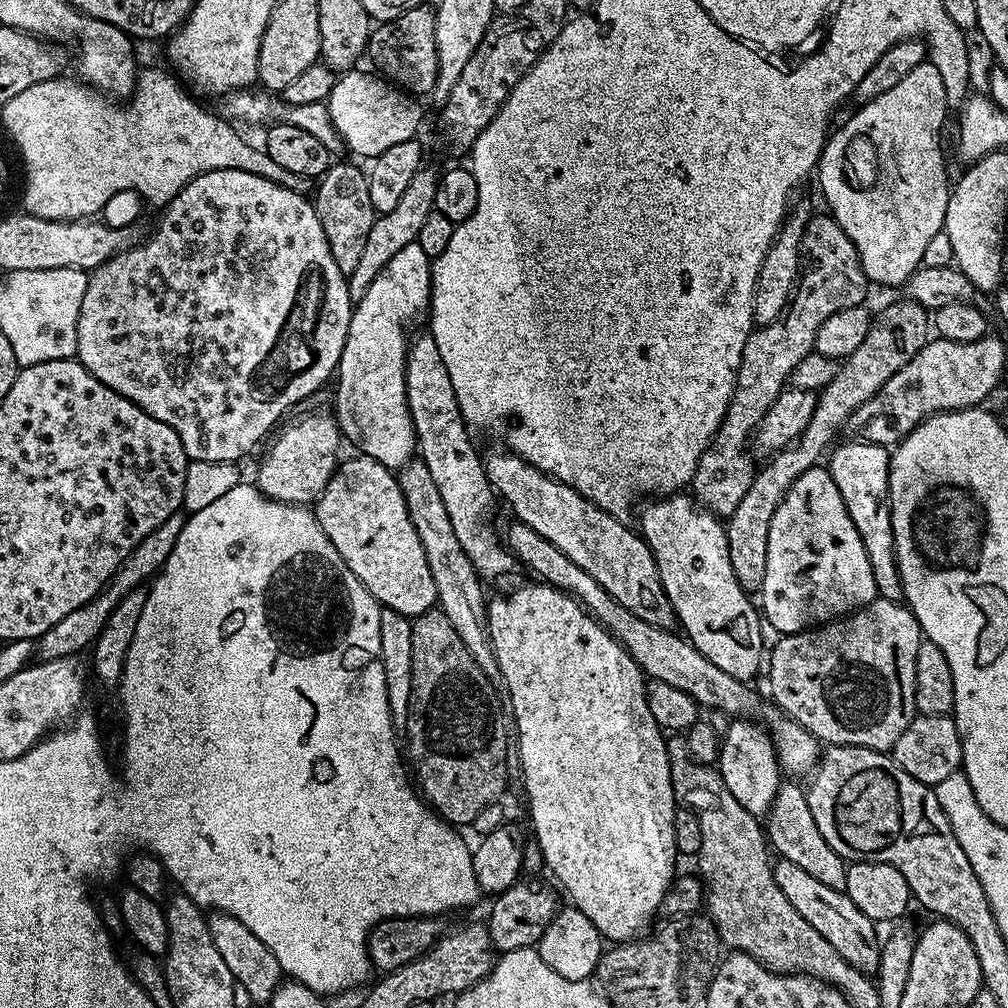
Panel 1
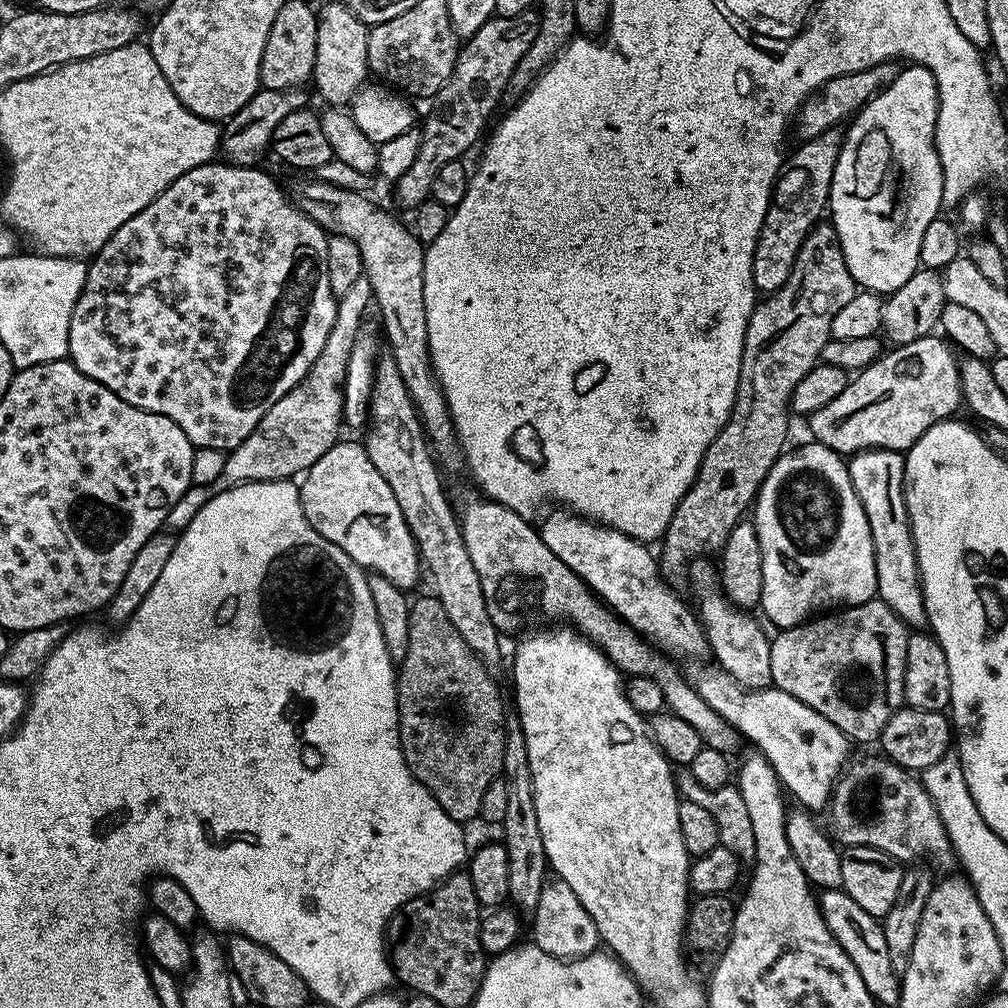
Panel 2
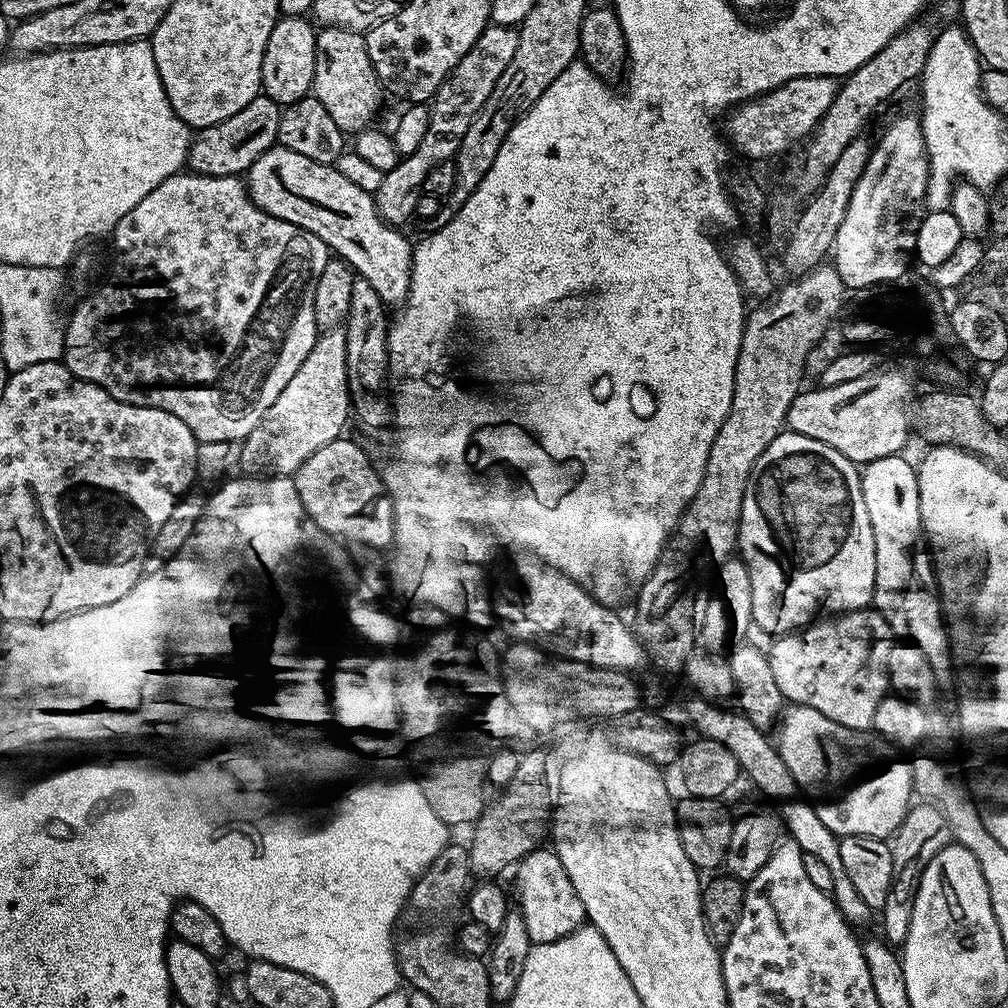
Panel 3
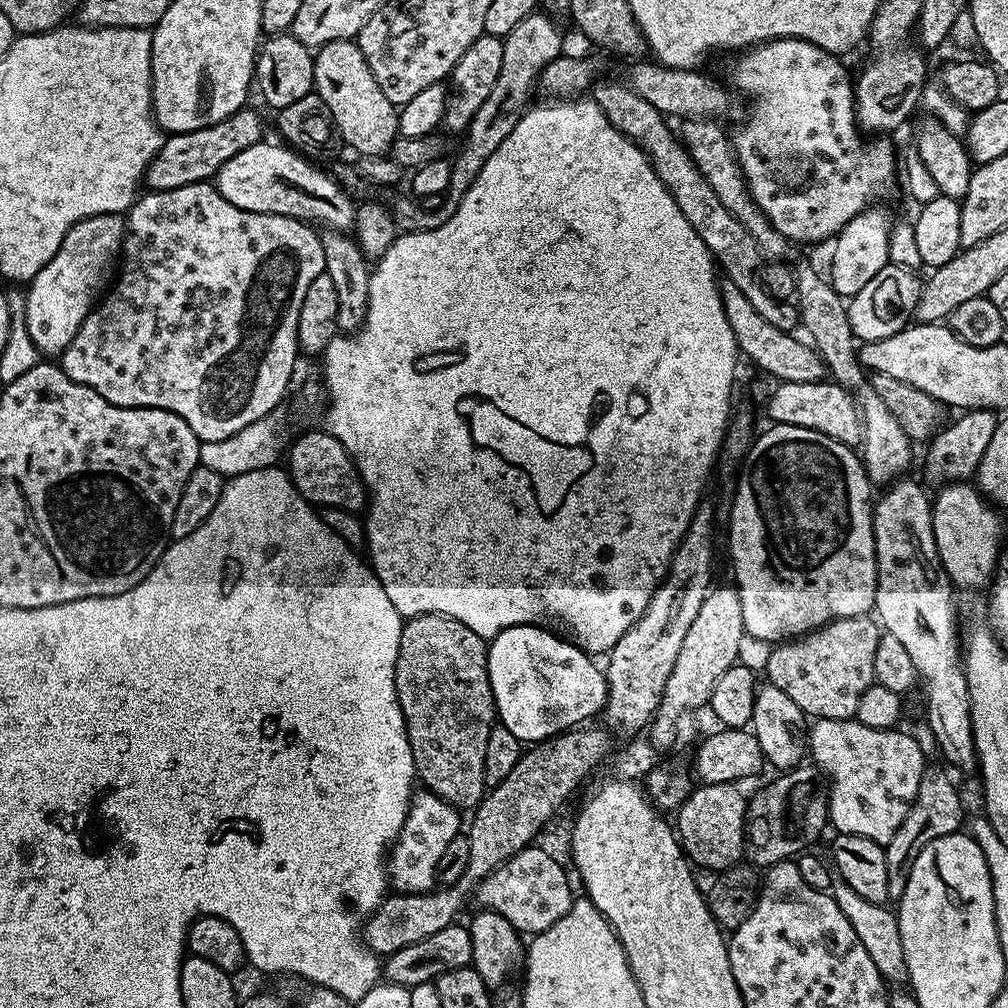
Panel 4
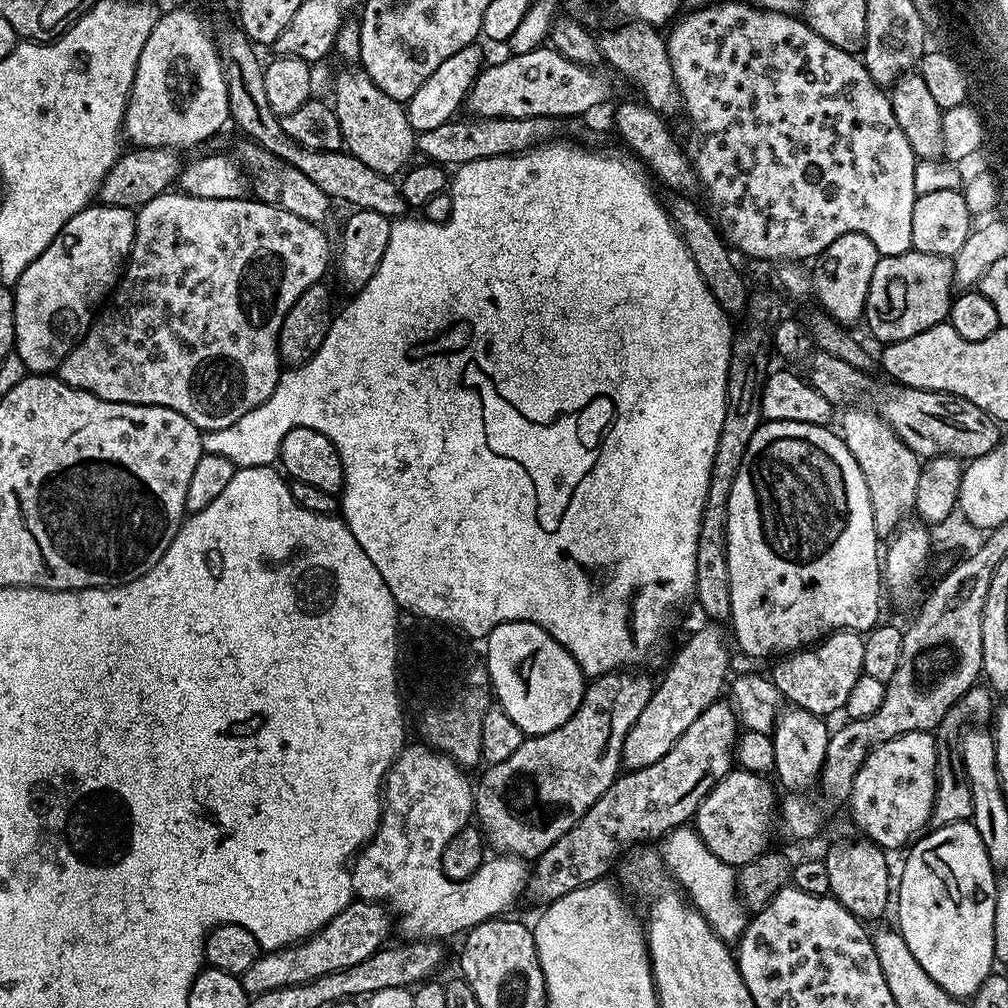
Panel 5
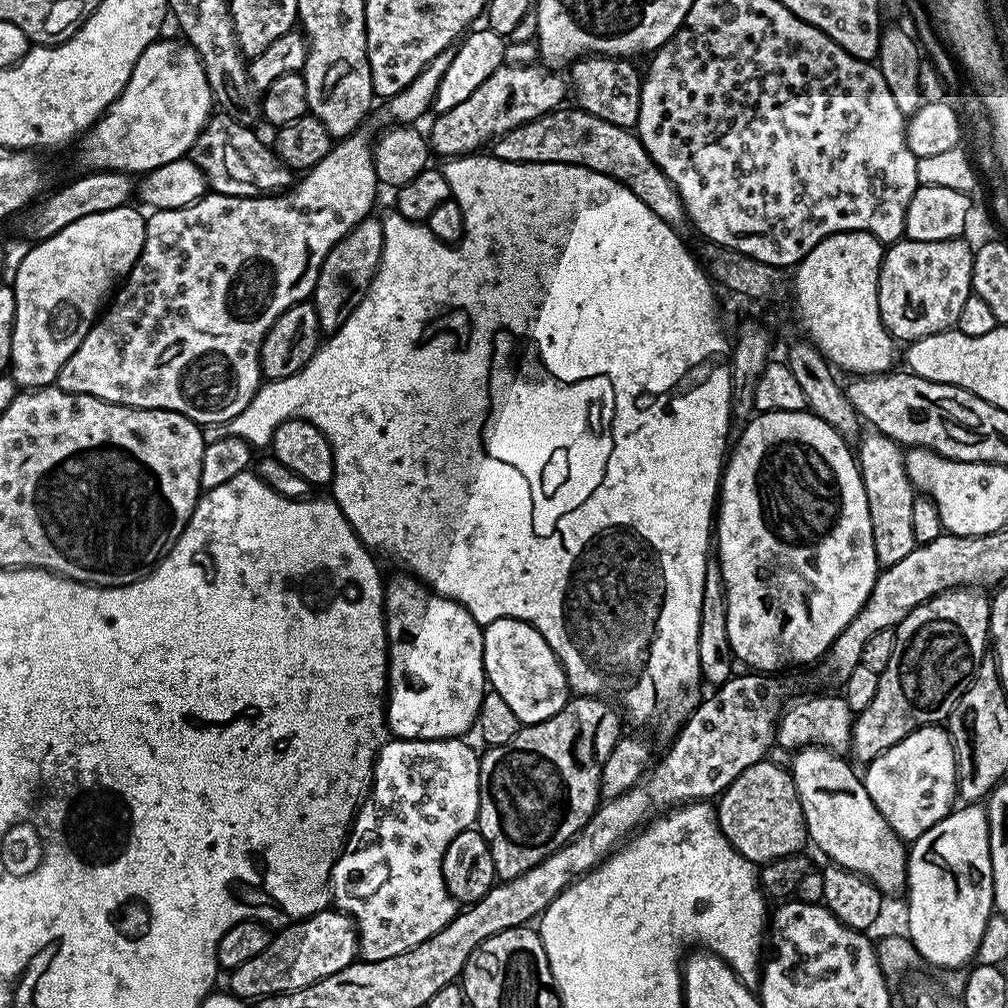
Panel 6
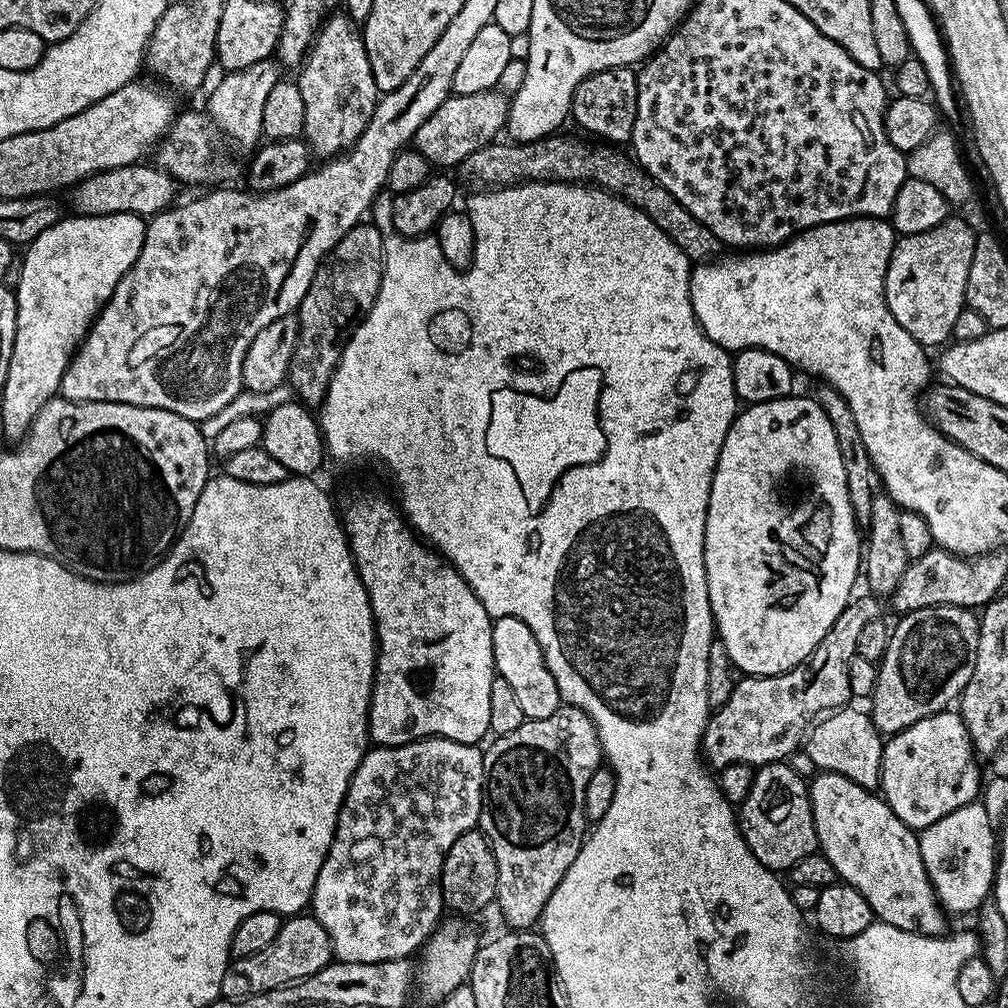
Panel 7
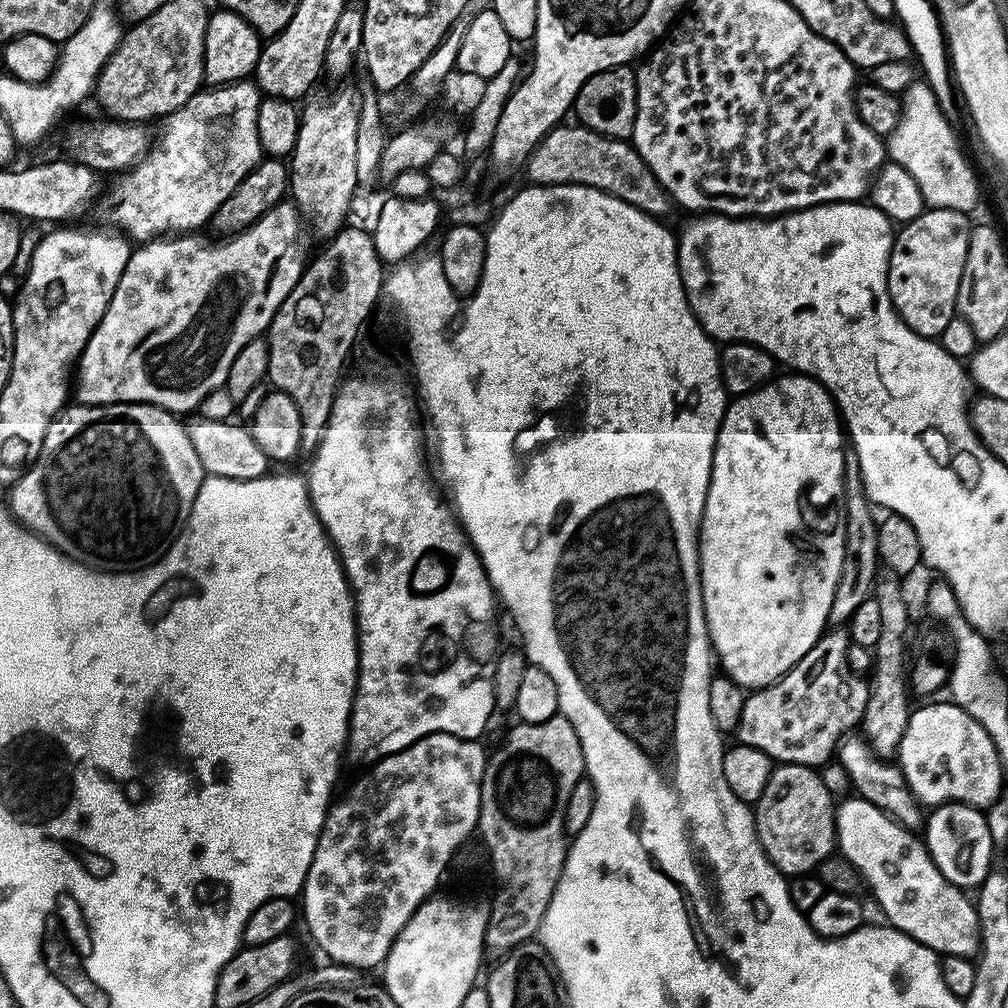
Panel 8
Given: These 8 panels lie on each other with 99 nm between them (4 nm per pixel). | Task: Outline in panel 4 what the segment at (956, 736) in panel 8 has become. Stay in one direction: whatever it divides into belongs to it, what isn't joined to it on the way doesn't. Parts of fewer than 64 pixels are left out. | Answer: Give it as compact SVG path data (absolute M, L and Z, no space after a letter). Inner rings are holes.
M853 718L851 720L817 719L808 732L810 760L825 777L832 779L828 792L828 818L837 833L846 836L870 838L875 844L887 846L890 838L902 826L906 814L912 808L918 794L918 782L922 782L926 767L926 754L918 746L911 731L900 732L890 728L871 728Z

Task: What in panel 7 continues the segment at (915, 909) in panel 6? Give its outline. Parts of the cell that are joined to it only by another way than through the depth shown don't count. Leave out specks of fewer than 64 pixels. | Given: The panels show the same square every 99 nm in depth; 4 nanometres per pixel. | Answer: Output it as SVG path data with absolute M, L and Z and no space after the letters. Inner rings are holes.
M973 802L946 814L934 826L923 829L919 838L926 874L943 907L949 913L975 913L993 891L998 859L998 836L983 803Z

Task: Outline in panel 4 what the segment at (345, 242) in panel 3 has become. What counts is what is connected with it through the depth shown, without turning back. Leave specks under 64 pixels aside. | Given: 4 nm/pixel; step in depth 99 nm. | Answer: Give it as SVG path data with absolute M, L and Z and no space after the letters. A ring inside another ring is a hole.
M261 142L234 154L216 172L214 183L226 202L242 210L292 216L296 220L324 224L328 230L348 230L356 223L356 204L335 175L311 164L307 155L290 146Z

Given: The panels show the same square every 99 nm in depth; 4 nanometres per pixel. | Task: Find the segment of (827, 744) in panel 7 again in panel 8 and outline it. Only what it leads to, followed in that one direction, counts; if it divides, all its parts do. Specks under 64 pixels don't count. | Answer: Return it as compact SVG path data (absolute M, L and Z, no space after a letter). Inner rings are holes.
M845 737L838 746L838 763L848 775L851 791L866 802L878 806L878 810L882 810L890 819L897 820L904 828L919 829L925 823L926 812L908 791L899 767L885 757L878 756L863 737L854 737Z

